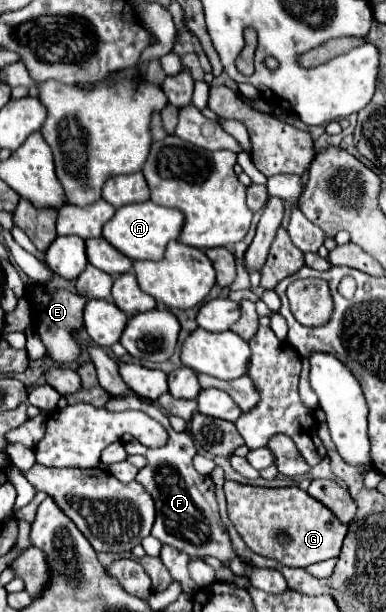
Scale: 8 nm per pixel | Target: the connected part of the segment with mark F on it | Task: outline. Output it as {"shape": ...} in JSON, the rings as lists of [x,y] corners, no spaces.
{"shape":[[[165,424],[169,432],[169,442],[163,448],[147,448],[141,446],[137,440],[125,444],[127,454],[141,454],[147,458],[147,466],[139,470],[137,482],[151,494],[157,508],[157,518],[153,524],[153,536],[159,538],[163,544],[169,544],[177,550],[187,552],[193,558],[205,558],[215,556],[221,562],[227,562],[231,572],[237,576],[247,576],[251,586],[269,592],[269,594],[281,594],[287,588],[287,582],[279,570],[273,568],[249,568],[247,562],[243,562],[231,544],[231,538],[219,518],[219,508],[215,500],[215,484],[211,476],[203,476],[193,468],[193,458],[197,454],[195,442],[189,434],[175,432],[169,424]]]}

